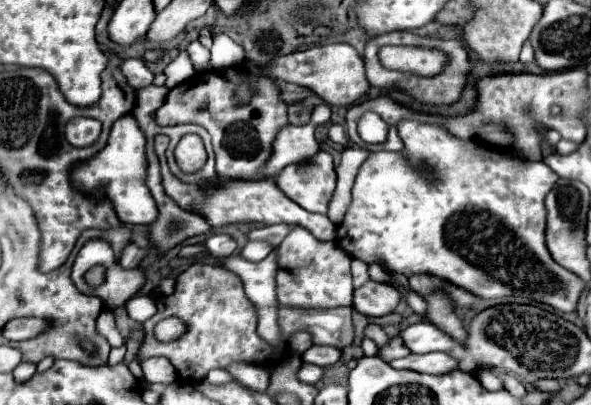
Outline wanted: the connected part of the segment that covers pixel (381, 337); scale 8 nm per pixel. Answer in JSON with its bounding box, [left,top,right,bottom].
[364,323,388,347]

